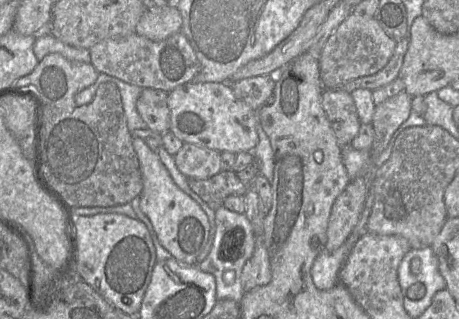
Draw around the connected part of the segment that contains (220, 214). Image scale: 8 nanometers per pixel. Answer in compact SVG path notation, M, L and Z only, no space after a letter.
M223 205L215 211L216 231L211 250L197 267L215 277L216 298L231 299L240 303L244 290L241 284L241 273L245 263L251 258L255 248L254 229L245 215L228 210Z

